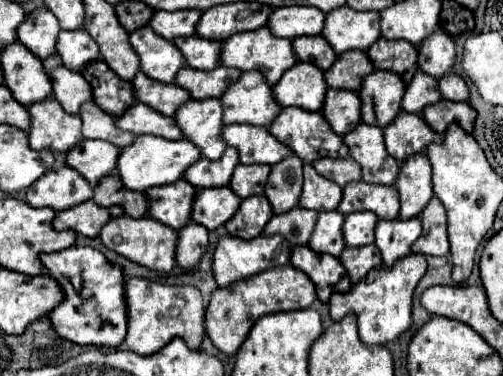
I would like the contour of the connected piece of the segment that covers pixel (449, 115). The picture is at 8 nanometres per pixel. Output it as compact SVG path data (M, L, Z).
M440 101L436 105L430 105L428 109L424 109L422 113L424 121L428 121L428 125L432 125L432 129L436 129L436 133L444 135L446 129L452 123L458 123L466 133L472 135L474 131L474 121L476 121L476 111L460 101L460 103L452 103L452 101Z

